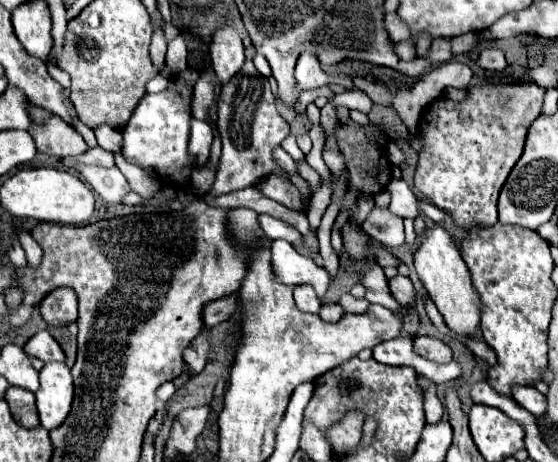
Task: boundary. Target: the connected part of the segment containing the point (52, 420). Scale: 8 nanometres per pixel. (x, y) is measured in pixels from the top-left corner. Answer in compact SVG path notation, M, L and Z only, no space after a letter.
M46 363L40 371L40 389L36 391L36 407L40 425L44 429L56 429L68 417L72 407L74 387L72 375L66 363Z

